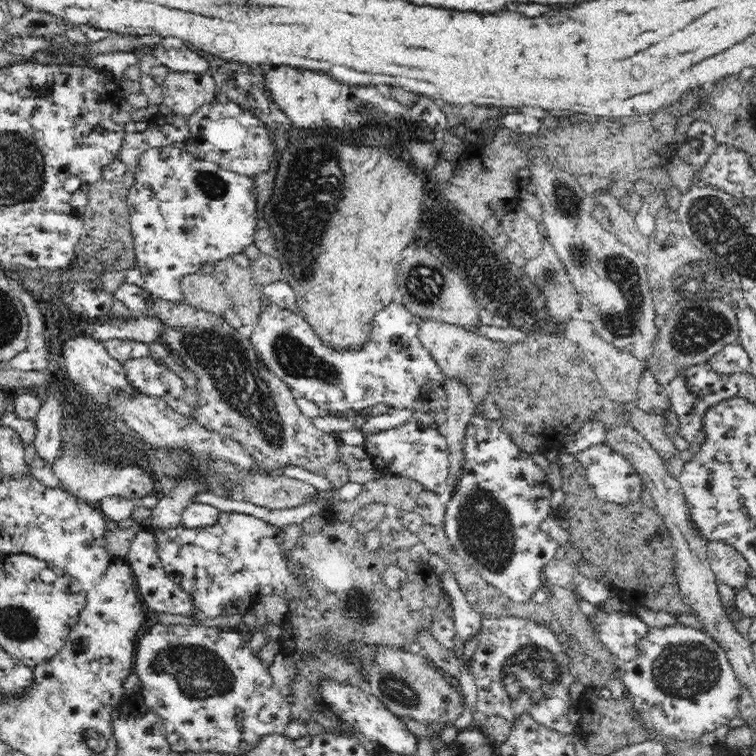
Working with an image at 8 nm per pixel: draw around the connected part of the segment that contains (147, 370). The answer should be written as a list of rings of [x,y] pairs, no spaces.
[[[152,356],[129,359],[122,364],[128,380],[142,393],[153,397],[182,398],[187,387],[184,380],[169,366],[157,362]]]

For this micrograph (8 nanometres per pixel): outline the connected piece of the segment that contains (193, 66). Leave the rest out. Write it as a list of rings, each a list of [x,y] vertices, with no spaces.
[[[158,43],[152,54],[172,72],[204,74],[210,70],[209,59],[188,48],[165,48]]]

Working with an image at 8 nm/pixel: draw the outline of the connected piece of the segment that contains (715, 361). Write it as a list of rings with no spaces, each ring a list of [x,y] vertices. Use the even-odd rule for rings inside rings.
[[[739,343],[723,346],[720,352],[706,362],[706,366],[712,375],[718,375],[720,379],[728,379],[730,375],[741,375],[750,371],[749,357]]]

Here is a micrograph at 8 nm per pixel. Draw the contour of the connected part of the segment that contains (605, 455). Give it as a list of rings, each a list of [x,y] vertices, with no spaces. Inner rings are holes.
[[[606,442],[591,446],[574,455],[575,460],[578,460],[584,468],[586,483],[591,487],[591,493],[596,494],[596,498],[600,501],[624,506],[642,502],[642,492],[646,488],[645,480],[632,463],[627,462],[623,456],[612,454]]]

